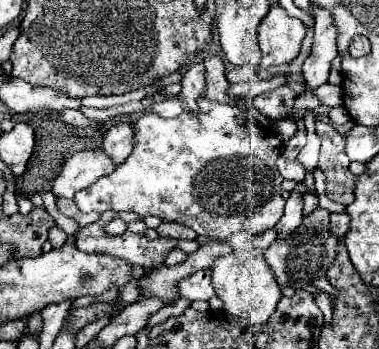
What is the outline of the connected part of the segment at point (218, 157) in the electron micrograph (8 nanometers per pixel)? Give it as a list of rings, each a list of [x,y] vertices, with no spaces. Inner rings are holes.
[[[200,96],[198,100],[198,114],[192,116],[192,112],[182,112],[178,118],[162,118],[154,112],[148,112],[148,114],[142,114],[136,122],[134,122],[134,150],[132,154],[126,158],[124,164],[120,164],[112,174],[104,176],[104,178],[98,178],[92,186],[80,190],[76,196],[74,196],[74,202],[78,204],[78,208],[82,212],[104,212],[104,210],[134,210],[138,212],[140,216],[146,216],[146,214],[152,214],[152,216],[158,216],[160,220],[168,220],[168,222],[178,222],[178,224],[184,224],[188,228],[192,228],[198,236],[210,236],[210,238],[228,238],[230,234],[234,232],[240,232],[242,228],[250,228],[254,222],[254,234],[260,234],[264,232],[266,228],[272,228],[280,216],[282,216],[282,210],[284,210],[284,198],[282,198],[282,176],[280,172],[276,170],[276,158],[282,154],[282,140],[278,134],[264,134],[260,130],[260,126],[256,122],[252,122],[244,110],[240,110],[236,104],[224,104],[224,102],[212,102],[208,100],[206,96]]]

